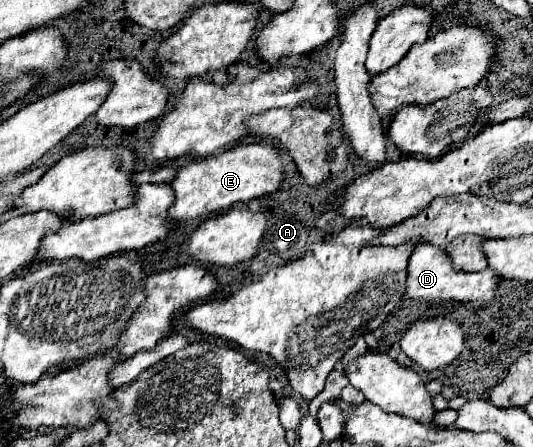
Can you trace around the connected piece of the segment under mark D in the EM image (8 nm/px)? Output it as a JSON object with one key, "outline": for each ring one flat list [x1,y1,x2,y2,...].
{"outline":[[425,242,417,244,411,252,407,266,407,290,405,296,413,300,457,300,457,302,481,302,491,306,495,298,495,290,499,286,499,276,489,268,481,272,457,272,449,262,449,256,437,246,429,246]]}

